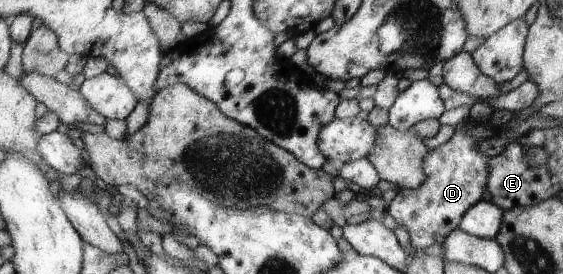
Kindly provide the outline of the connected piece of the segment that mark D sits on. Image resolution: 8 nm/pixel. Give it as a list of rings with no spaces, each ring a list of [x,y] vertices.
[[[455,130],[453,136],[446,143],[432,149],[427,154],[426,164],[424,164],[426,181],[415,189],[398,189],[396,197],[390,202],[389,216],[392,216],[397,224],[408,230],[412,247],[417,252],[421,248],[432,246],[432,244],[443,244],[447,234],[459,228],[459,222],[467,210],[482,200],[484,187],[487,186],[489,158],[478,152],[478,142],[481,140],[467,136],[464,131]]]

